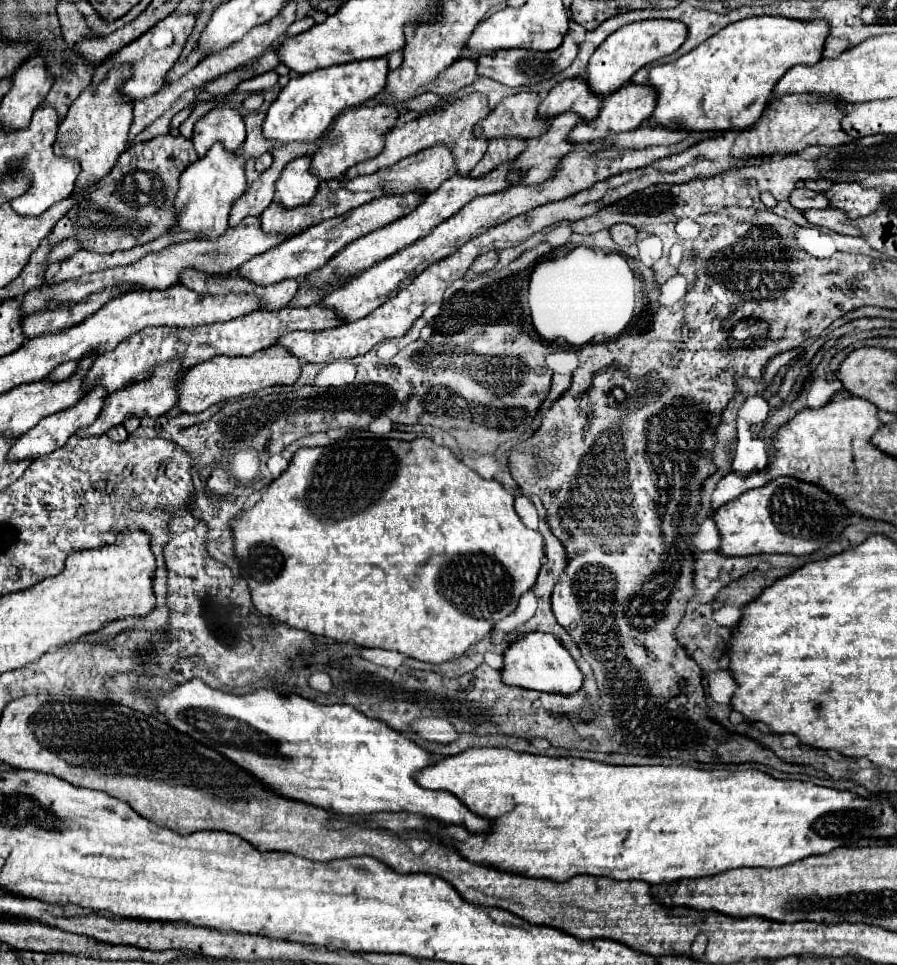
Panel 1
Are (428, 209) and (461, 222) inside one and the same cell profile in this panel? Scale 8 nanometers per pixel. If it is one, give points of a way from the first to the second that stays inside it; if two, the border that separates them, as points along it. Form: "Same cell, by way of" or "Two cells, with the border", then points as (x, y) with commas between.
Two cells, with the border (411, 245), (416, 242), (416, 239), (425, 238), (440, 223), (445, 222), (451, 216), (455, 216), (457, 212), (460, 212), (475, 198), (489, 194)

